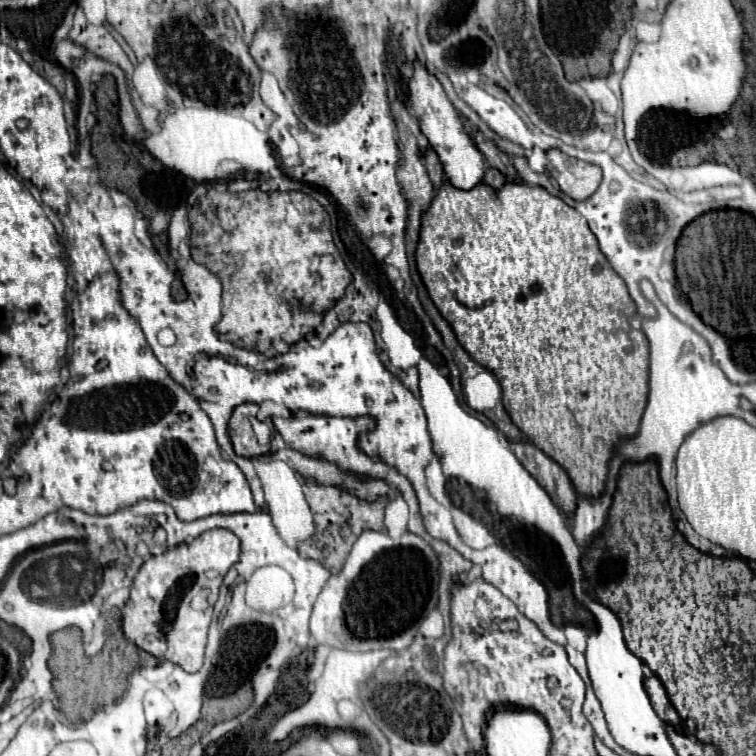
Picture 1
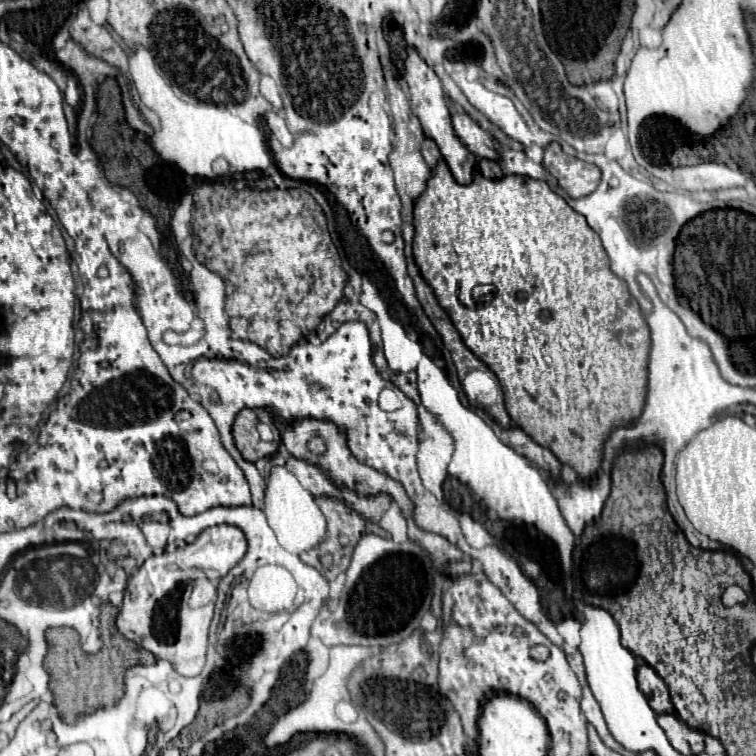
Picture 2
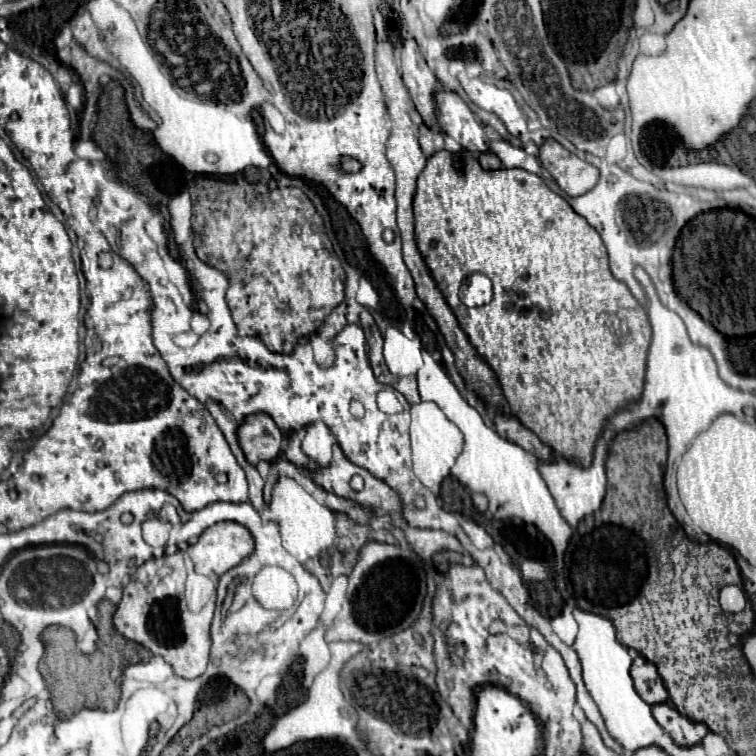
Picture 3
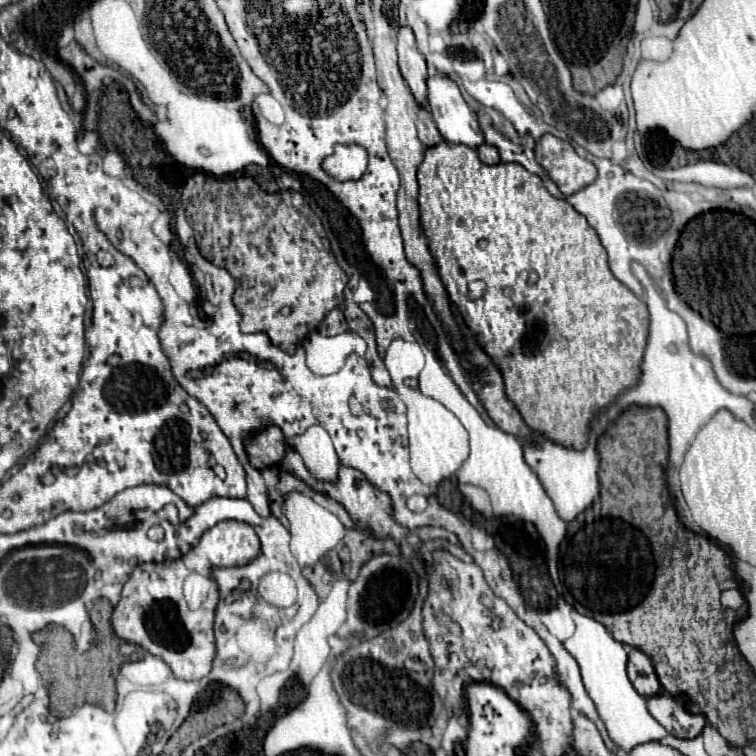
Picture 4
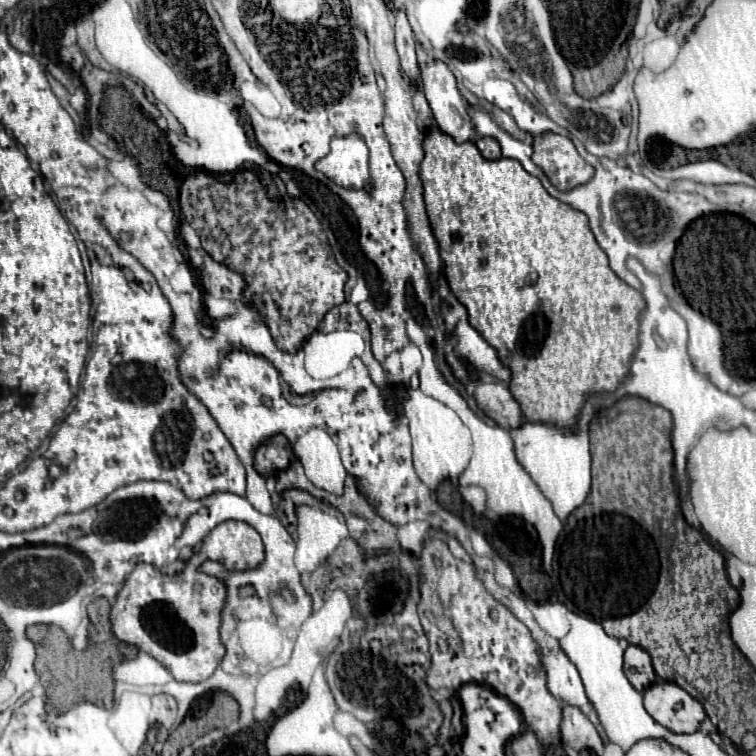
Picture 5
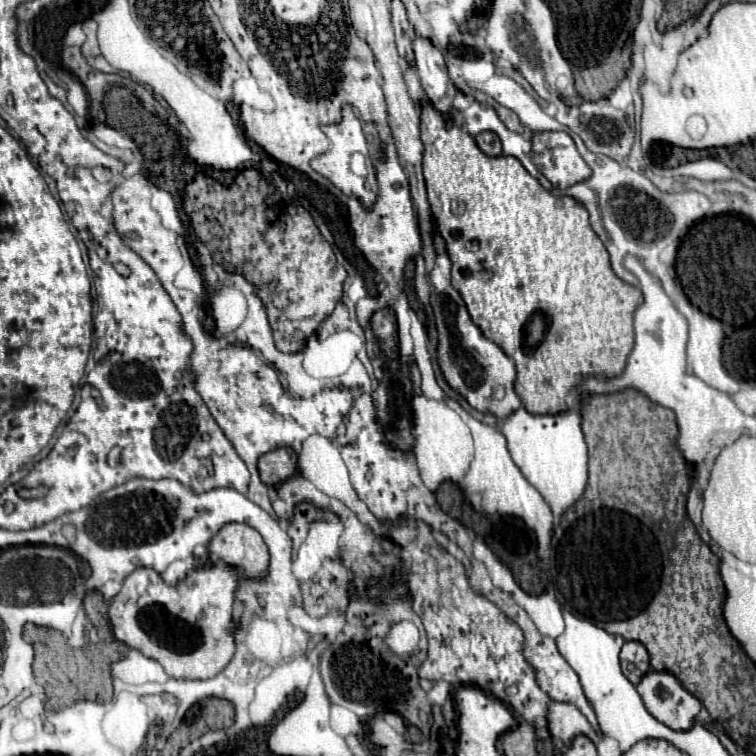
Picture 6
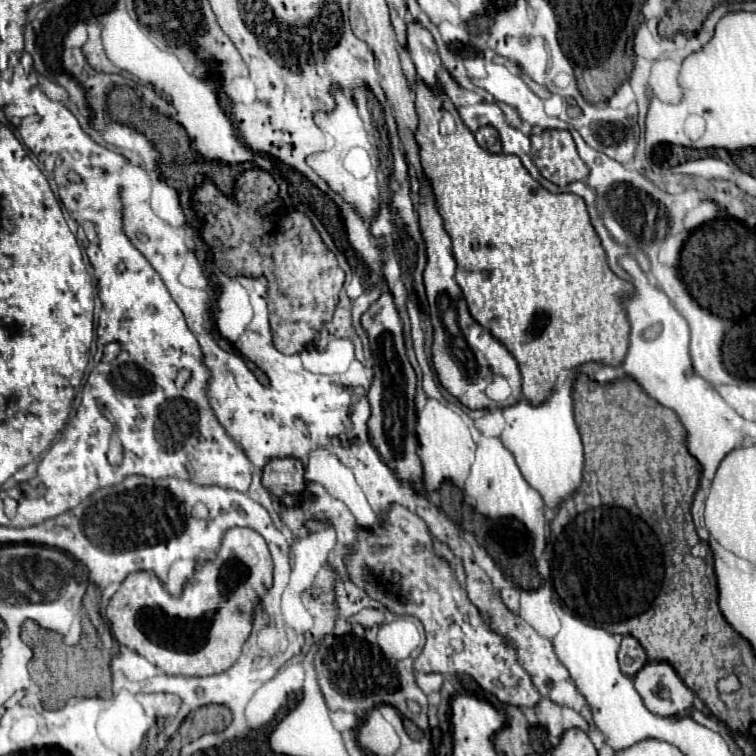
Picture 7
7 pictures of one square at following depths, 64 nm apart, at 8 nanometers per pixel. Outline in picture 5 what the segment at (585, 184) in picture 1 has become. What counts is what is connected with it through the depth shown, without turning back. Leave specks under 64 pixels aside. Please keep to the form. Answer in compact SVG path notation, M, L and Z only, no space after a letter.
M554 132L534 138L532 160L562 192L570 192L570 188L582 186L594 176L594 168L576 152L572 140Z

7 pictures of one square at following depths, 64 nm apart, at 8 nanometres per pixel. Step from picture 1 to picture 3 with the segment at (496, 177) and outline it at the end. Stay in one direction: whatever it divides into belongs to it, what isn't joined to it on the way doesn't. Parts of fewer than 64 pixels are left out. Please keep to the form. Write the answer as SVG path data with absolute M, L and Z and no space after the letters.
M492 152L480 154L480 156L478 156L478 162L480 162L480 166L482 166L484 170L500 170L500 168L502 168L498 156L494 156Z

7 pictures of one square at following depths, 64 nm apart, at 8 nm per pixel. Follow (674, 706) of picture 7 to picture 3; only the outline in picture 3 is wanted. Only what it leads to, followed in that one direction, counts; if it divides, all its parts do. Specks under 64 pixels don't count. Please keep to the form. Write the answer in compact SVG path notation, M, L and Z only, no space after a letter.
M656 704L652 706L652 714L662 724L662 728L672 736L672 740L682 748L692 748L700 744L708 732L706 724L696 724L684 718L672 704Z

